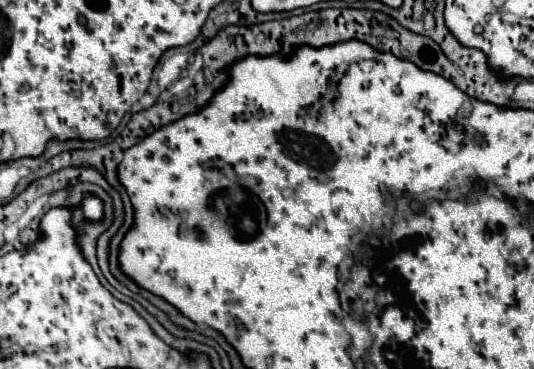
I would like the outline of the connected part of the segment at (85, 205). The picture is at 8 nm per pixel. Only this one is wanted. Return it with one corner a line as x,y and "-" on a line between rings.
88,195
88,197
82,201
82,205
80,205
78,209
82,211
84,219
96,221
96,219
100,219
100,217
102,217
102,203
100,203
100,199
98,199
98,197

